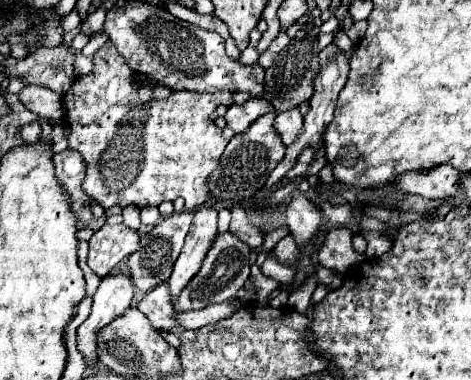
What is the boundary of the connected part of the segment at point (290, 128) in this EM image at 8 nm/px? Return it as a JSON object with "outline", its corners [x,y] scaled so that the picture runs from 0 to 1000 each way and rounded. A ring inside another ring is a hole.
{"outline":[[[631,282],[592,297],[592,303],[584,308],[584,324],[580,324],[588,355],[597,361],[597,371],[601,371],[605,382],[618,382],[618,376],[631,366],[635,345],[639,345],[639,329],[643,329],[643,303],[635,297]]]}

